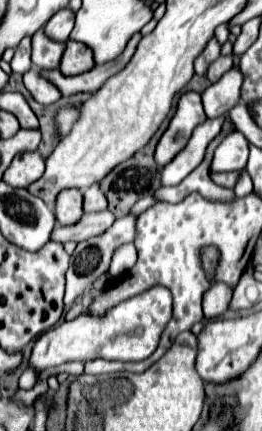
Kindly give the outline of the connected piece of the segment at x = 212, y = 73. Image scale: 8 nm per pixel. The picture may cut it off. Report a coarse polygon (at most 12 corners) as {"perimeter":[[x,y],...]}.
{"perimeter":[[219,56],[207,70],[207,78],[217,82],[233,68],[231,56]]}

